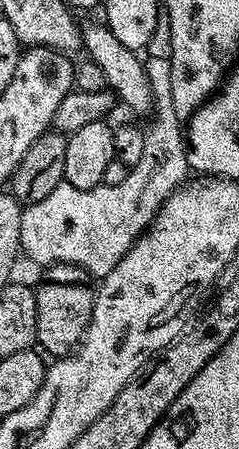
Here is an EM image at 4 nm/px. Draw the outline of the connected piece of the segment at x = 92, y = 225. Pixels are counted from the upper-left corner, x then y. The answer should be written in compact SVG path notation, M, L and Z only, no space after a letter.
M165 54L145 60L148 85L153 99L150 124L144 127L143 154L120 185L103 190L76 189L65 181L56 185L44 201L23 206L20 217L21 250L34 263L71 263L83 267L87 275L101 277L130 252L134 242L149 227L164 200L187 180L190 168L187 161L184 125L178 120L172 101L172 65Z

